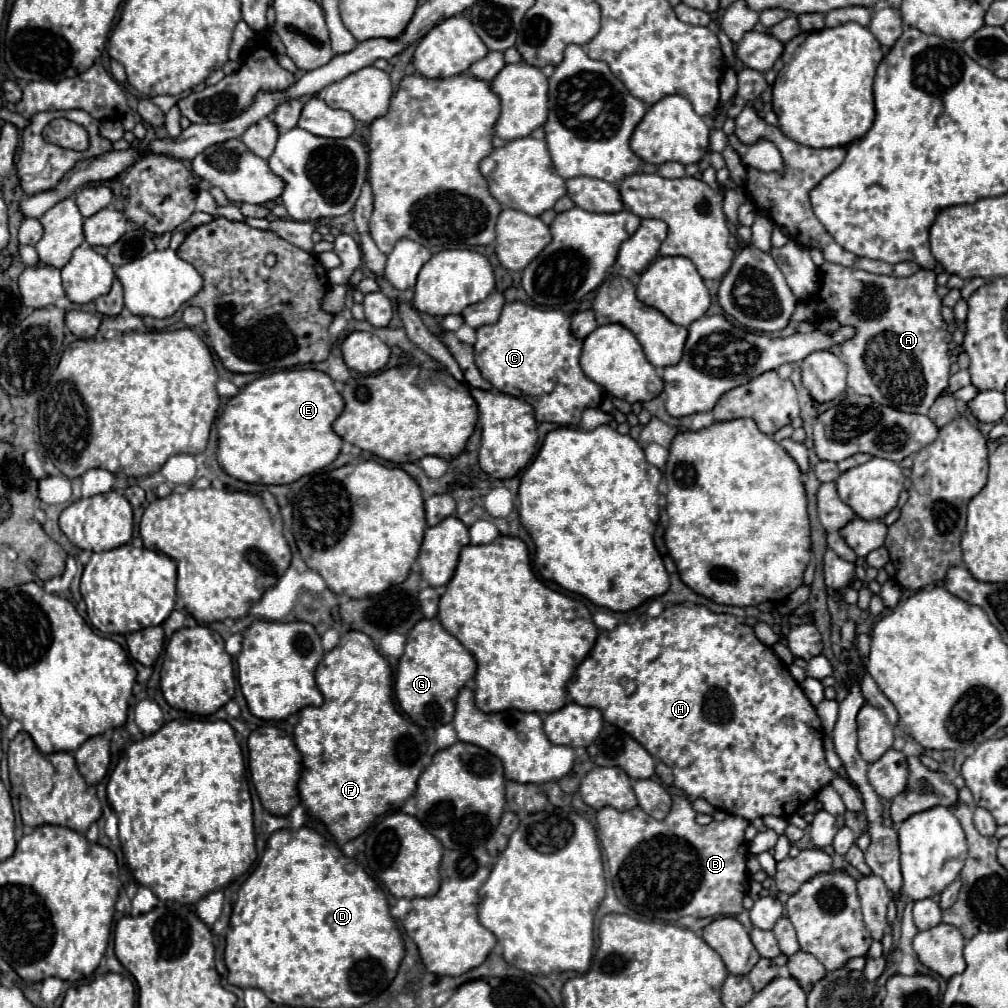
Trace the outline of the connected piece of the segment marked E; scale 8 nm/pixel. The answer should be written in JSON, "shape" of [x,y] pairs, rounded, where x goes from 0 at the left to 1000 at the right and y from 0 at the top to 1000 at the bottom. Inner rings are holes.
{"shape":[[[288,366],[259,373],[230,394],[214,416],[216,459],[228,473],[244,479],[292,479],[335,453],[339,436],[329,428],[329,420],[339,408],[337,390],[319,368]]]}

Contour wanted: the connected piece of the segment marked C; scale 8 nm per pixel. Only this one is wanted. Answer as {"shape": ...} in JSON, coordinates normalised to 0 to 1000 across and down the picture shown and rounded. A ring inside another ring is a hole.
{"shape":[[[510,299],[498,305],[498,313],[492,320],[480,322],[472,326],[474,336],[470,340],[470,354],[478,374],[488,380],[488,384],[500,392],[514,394],[524,398],[530,404],[532,418],[546,418],[552,422],[567,422],[575,420],[575,412],[583,404],[595,404],[595,390],[599,396],[599,388],[595,382],[585,378],[575,366],[575,348],[577,338],[571,336],[565,328],[565,314],[558,309],[536,309],[522,301]]]}

